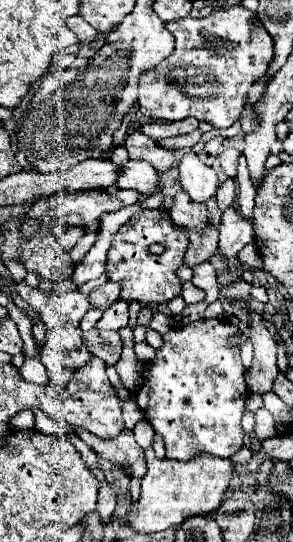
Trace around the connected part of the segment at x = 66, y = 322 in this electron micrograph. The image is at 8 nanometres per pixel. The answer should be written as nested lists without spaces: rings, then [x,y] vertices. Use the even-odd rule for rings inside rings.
[[[16,281],[16,291],[30,307],[34,307],[38,311],[38,315],[46,323],[46,343],[44,343],[44,349],[42,349],[42,363],[48,371],[50,385],[66,387],[74,367],[80,367],[91,359],[88,349],[84,349],[84,343],[82,343],[82,333],[84,331],[80,329],[80,321],[90,309],[88,295],[80,293],[78,289],[66,293],[66,295],[58,295],[54,291],[32,289],[26,281]]]

